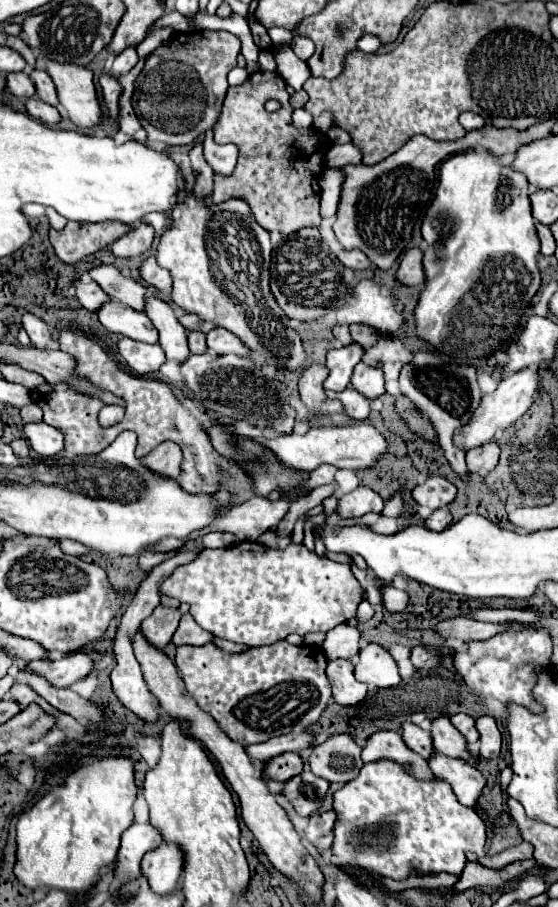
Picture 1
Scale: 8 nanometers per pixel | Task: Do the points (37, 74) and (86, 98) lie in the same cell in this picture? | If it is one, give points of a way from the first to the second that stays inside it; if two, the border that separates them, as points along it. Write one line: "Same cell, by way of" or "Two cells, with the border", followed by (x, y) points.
Two cells, with the border (42, 66), (50, 74), (50, 77), (52, 77), (52, 81), (54, 81), (54, 83), (56, 84), (59, 99), (59, 107)

